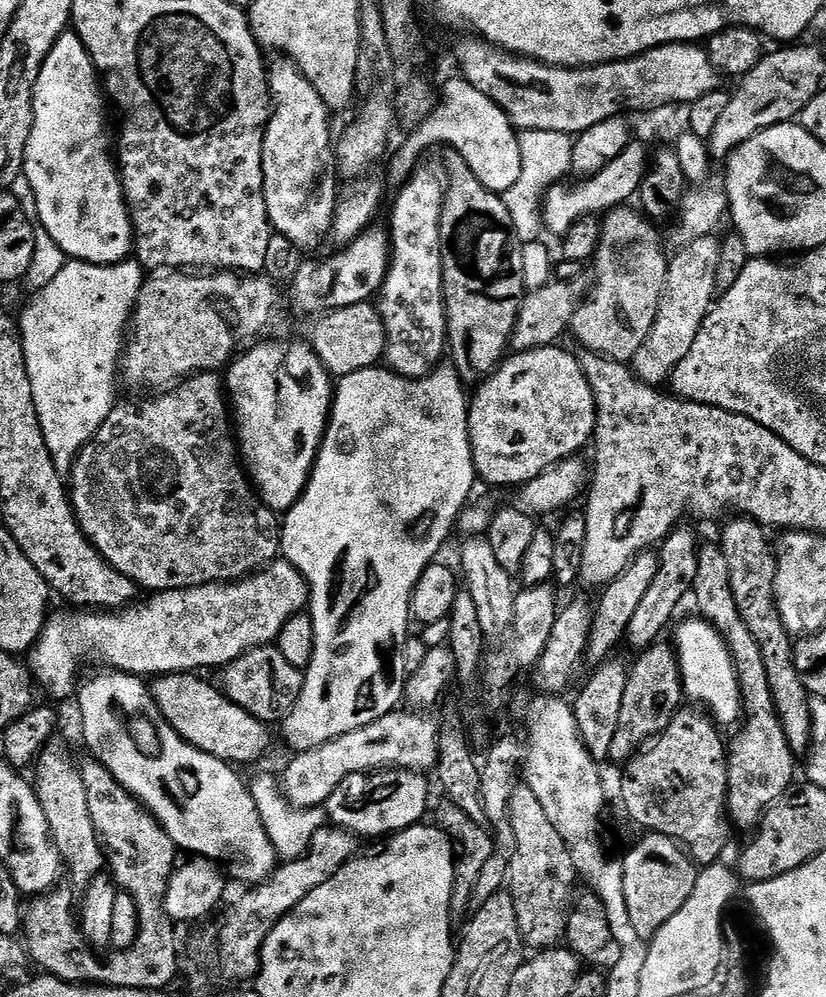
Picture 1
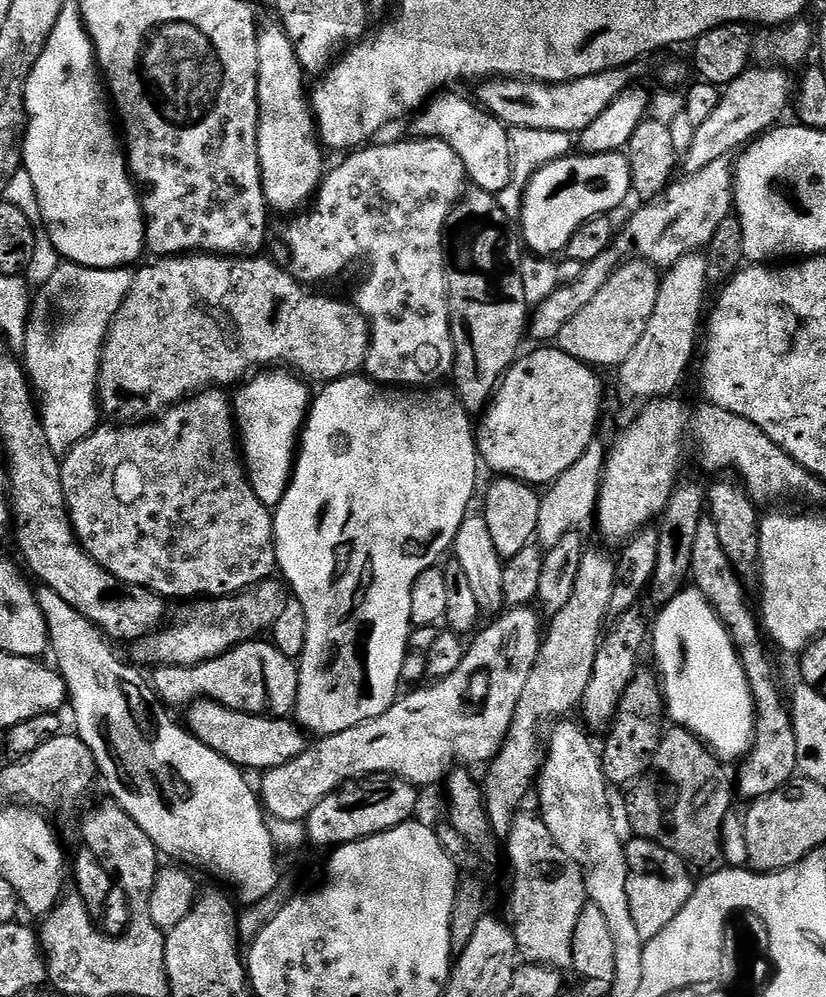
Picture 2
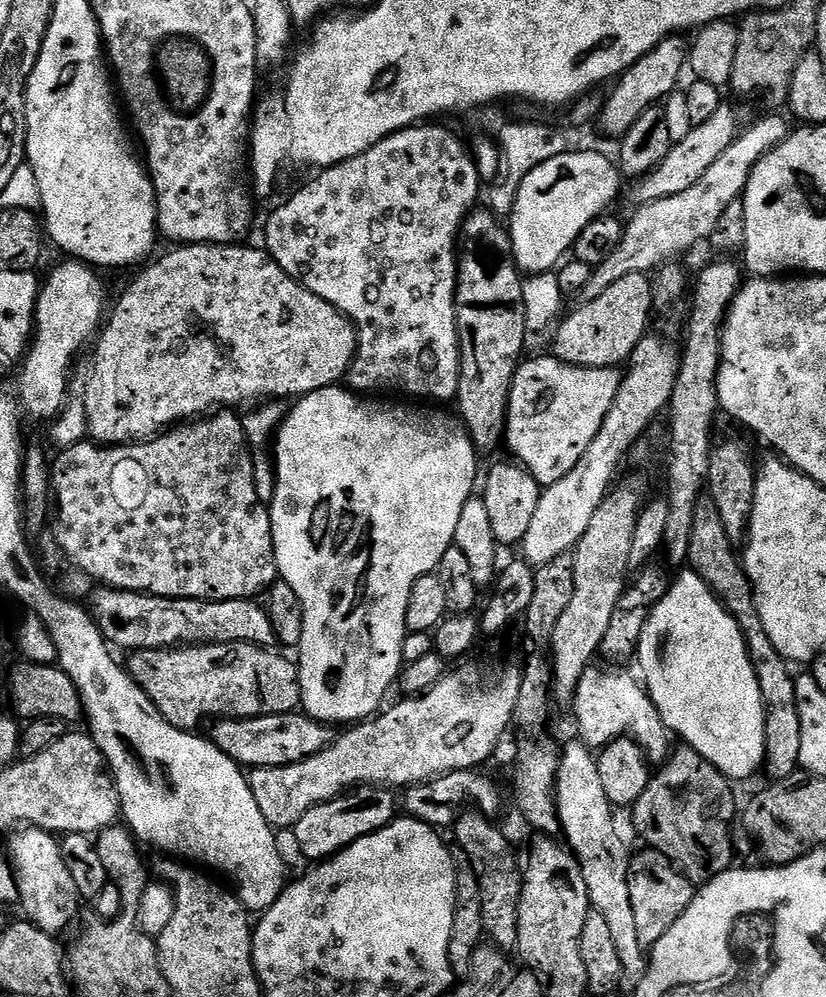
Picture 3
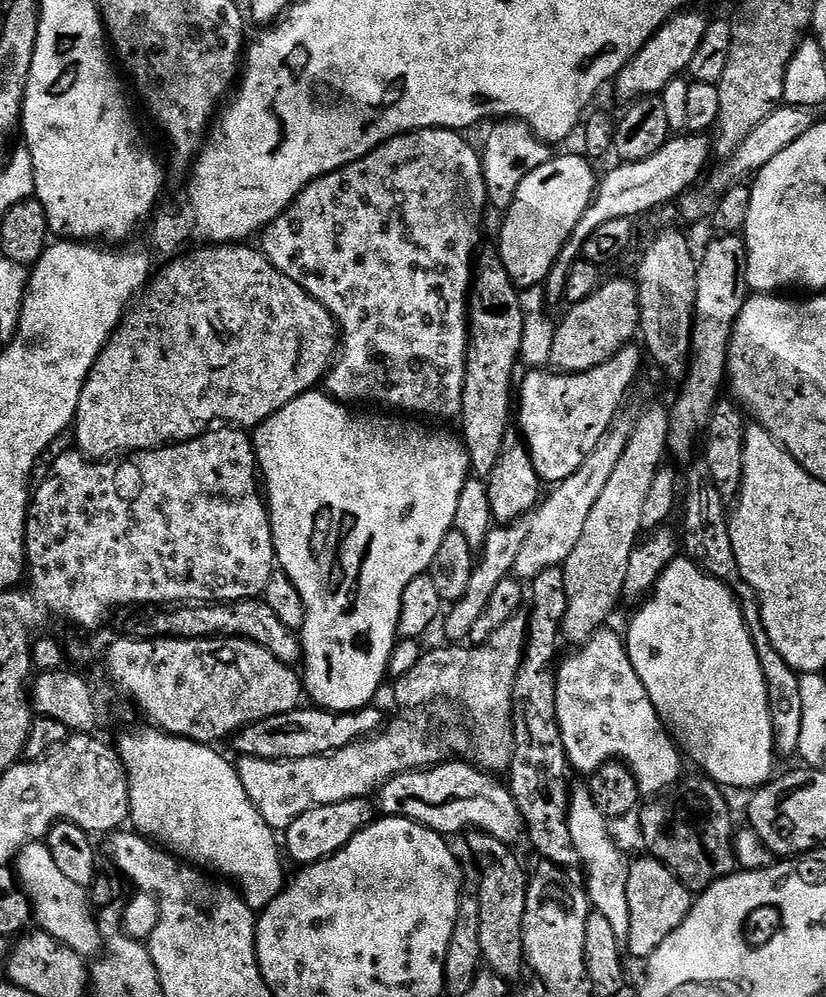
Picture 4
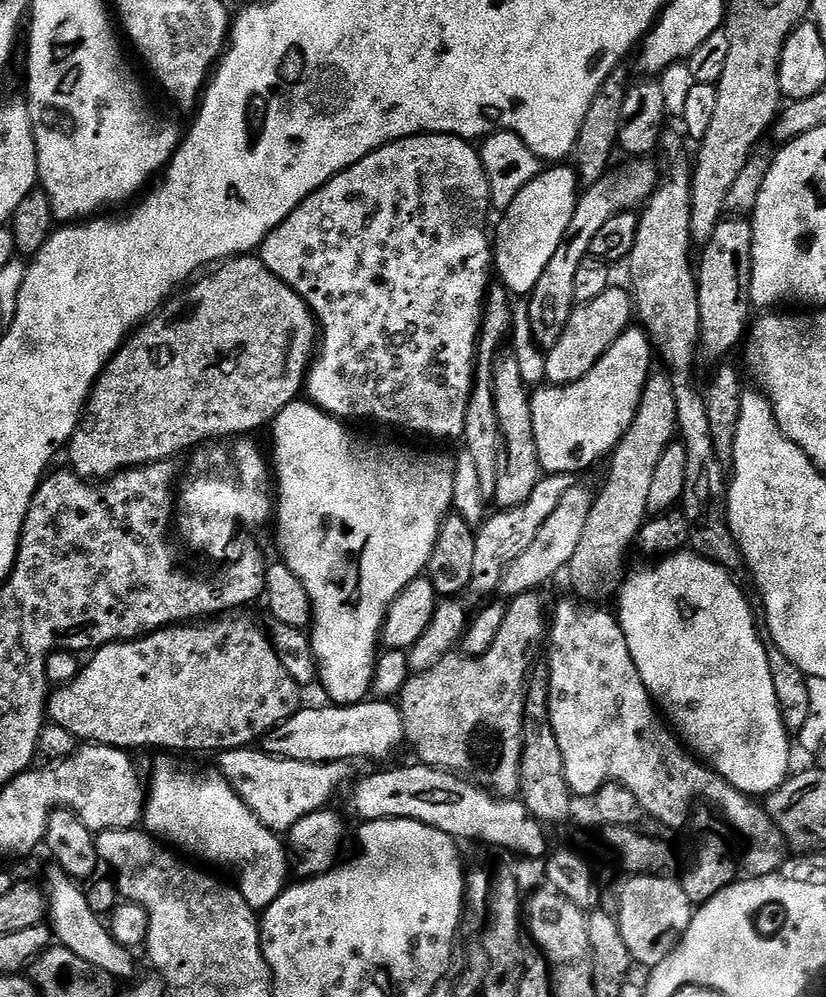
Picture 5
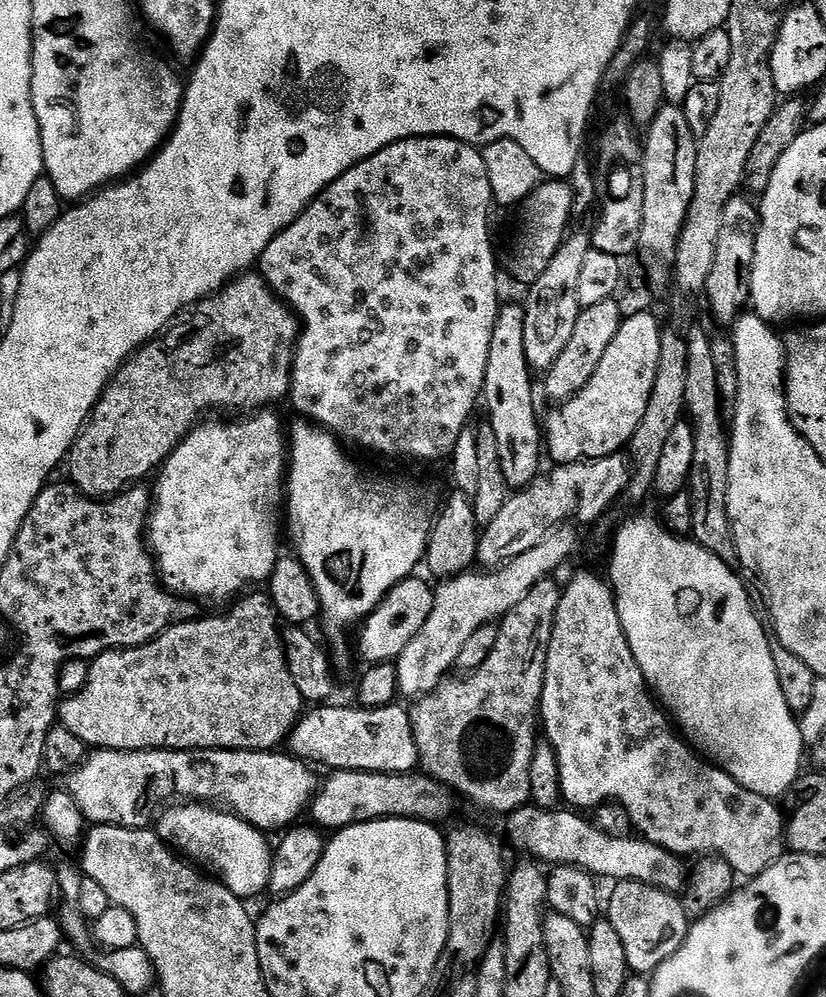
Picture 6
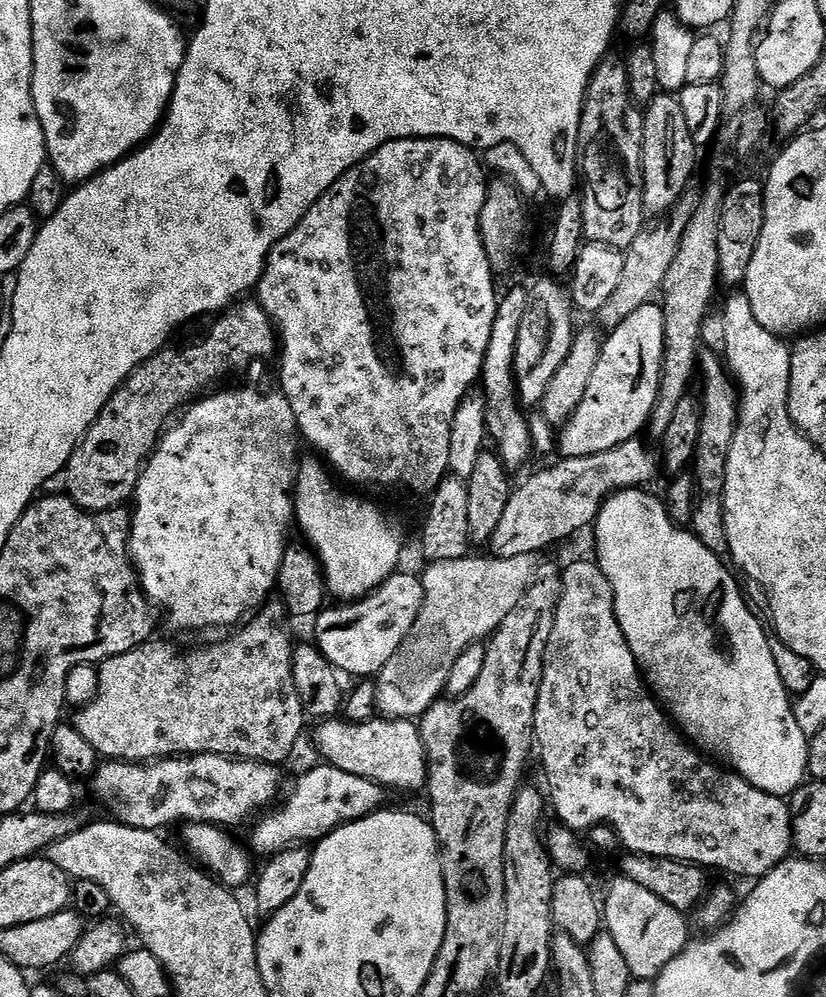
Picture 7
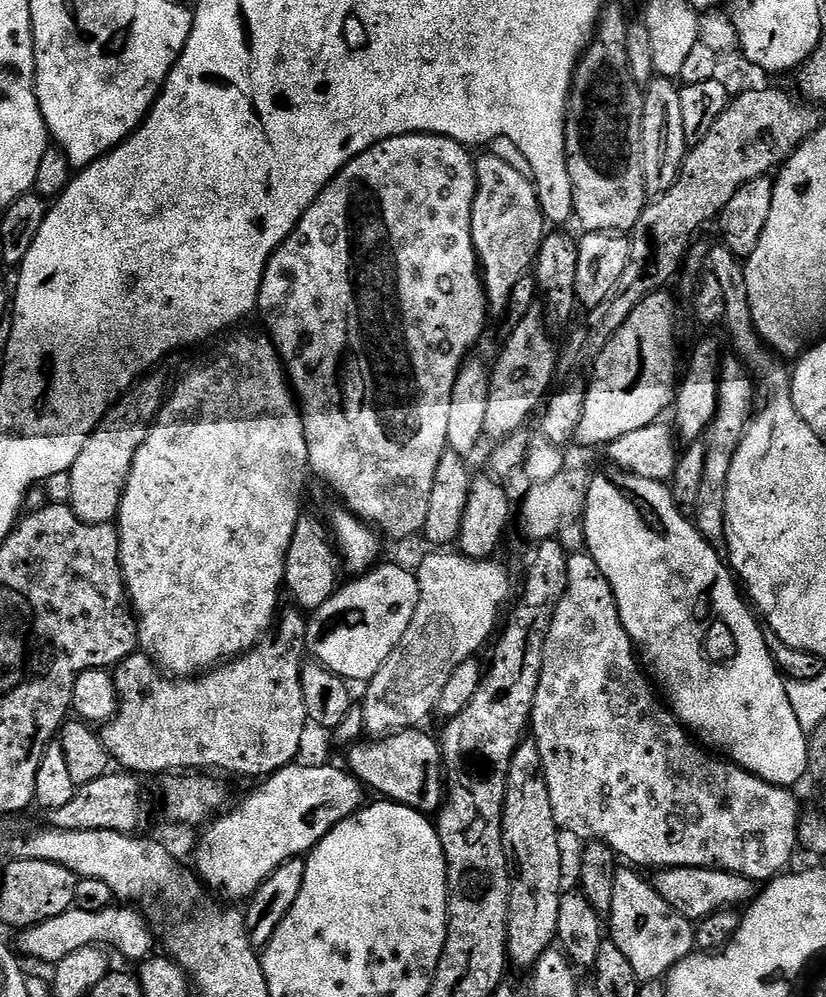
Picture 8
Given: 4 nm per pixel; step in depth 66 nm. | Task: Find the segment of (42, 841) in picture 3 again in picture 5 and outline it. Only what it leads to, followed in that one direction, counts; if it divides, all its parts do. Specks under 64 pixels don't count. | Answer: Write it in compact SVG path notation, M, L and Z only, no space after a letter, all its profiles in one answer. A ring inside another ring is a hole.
M52 866L48 872L50 899L48 902L47 919L50 921L53 937L58 941L59 947L69 948L78 958L90 962L97 972L106 972L119 981L131 981L136 972L136 960L129 949L123 948L112 937L111 931L106 927L101 917L94 910L90 910L87 891L71 876L66 875L58 866ZM49 884L49 885L48 885ZM52 887L52 892L51 888Z

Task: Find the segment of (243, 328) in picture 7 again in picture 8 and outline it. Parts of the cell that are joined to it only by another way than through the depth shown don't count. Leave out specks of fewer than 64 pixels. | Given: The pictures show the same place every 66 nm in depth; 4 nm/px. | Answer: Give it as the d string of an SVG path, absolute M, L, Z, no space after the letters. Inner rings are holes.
M145 375L135 387L117 400L116 405L100 420L100 425L92 431L90 438L86 438L82 454L74 458L74 466L66 473L66 500L82 522L111 524L119 517L122 494L130 466L134 462L134 454L138 454L138 446L142 446L166 399L164 380L156 375Z

